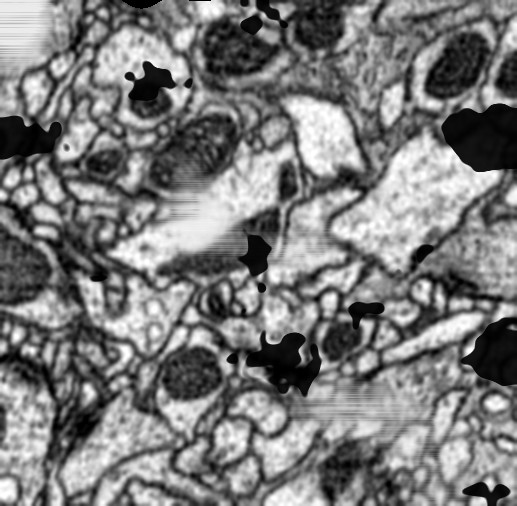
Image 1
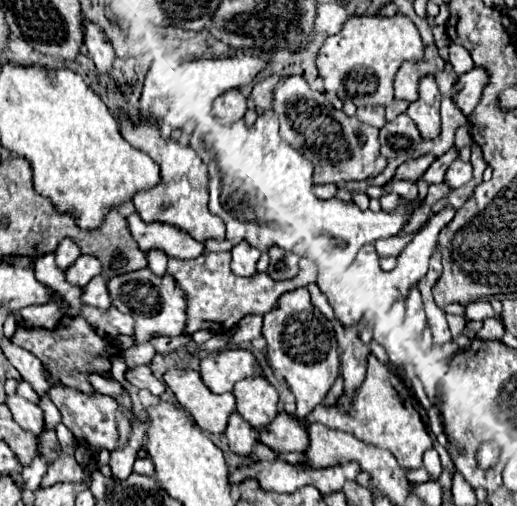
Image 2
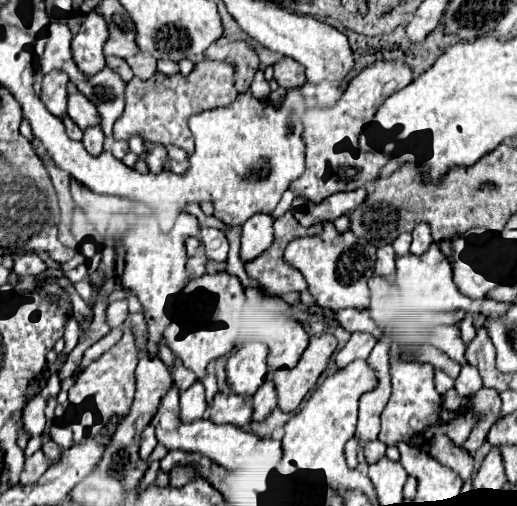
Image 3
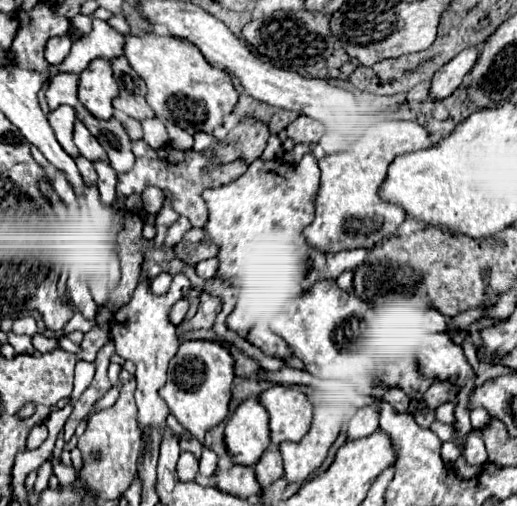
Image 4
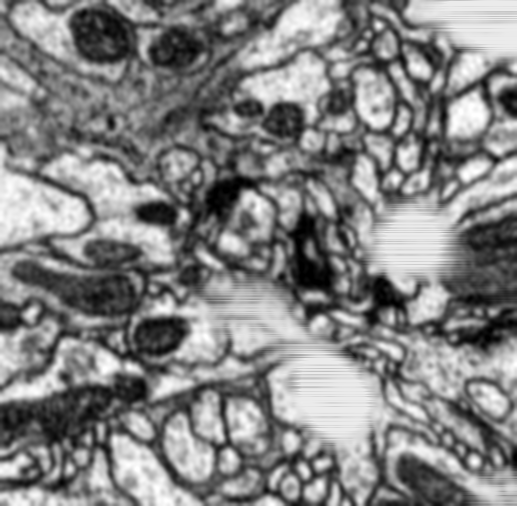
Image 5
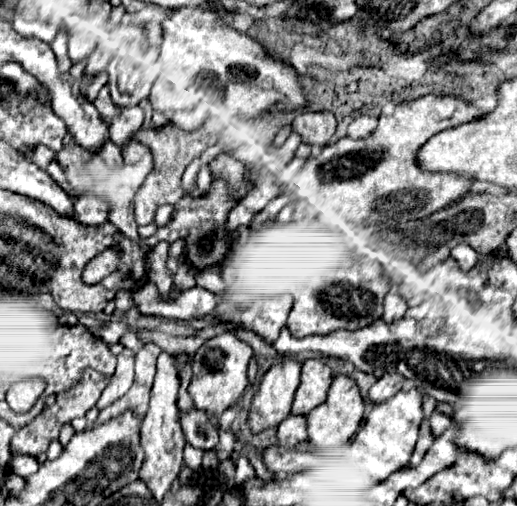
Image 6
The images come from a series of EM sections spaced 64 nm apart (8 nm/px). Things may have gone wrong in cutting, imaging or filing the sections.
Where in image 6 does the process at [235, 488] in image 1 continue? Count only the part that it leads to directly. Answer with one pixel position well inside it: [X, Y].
[293, 431]

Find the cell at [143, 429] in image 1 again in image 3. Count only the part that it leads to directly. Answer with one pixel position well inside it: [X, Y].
[106, 389]

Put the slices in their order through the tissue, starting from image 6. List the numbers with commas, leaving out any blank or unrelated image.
6, 5, 4, 3, 2, 1

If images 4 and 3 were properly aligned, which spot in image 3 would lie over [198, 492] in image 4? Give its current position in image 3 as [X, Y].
[200, 428]

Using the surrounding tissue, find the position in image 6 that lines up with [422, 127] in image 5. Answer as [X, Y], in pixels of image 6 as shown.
[83, 107]

